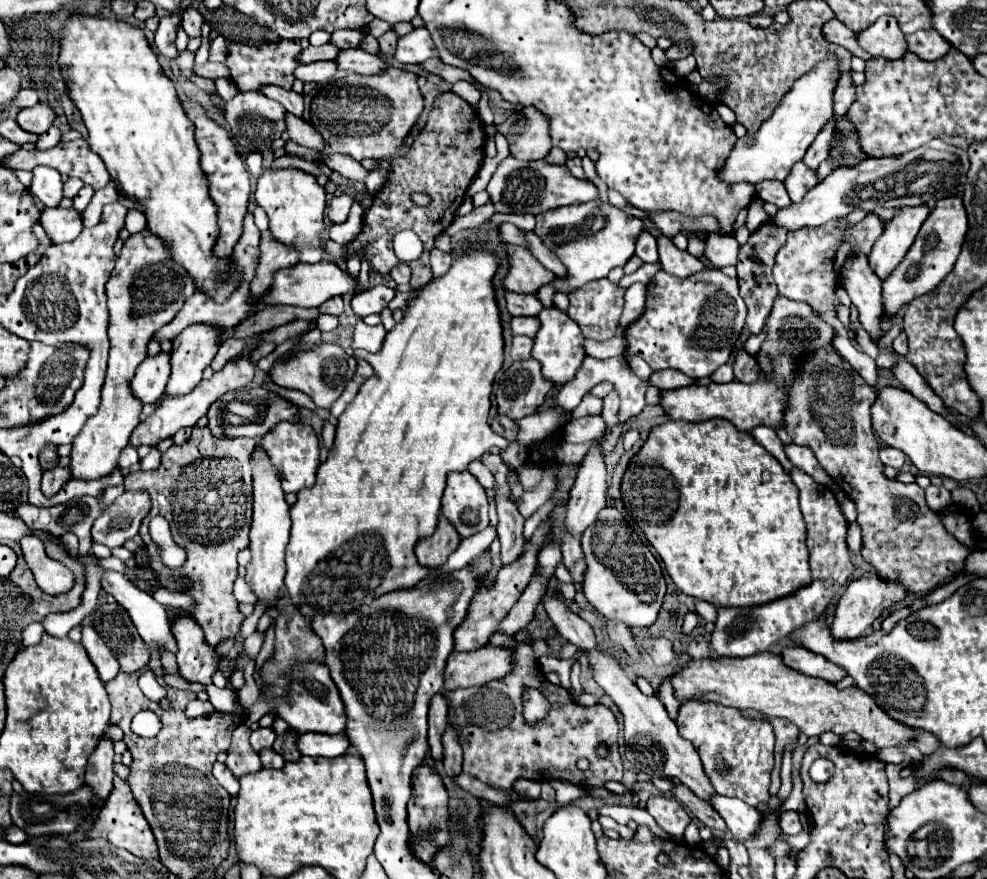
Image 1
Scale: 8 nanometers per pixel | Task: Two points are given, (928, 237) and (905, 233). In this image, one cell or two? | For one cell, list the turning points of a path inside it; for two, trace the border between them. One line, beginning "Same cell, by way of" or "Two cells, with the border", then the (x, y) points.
Two cells, with the border (903, 261), (911, 245), (915, 242), (921, 225), (929, 216), (930, 211)

